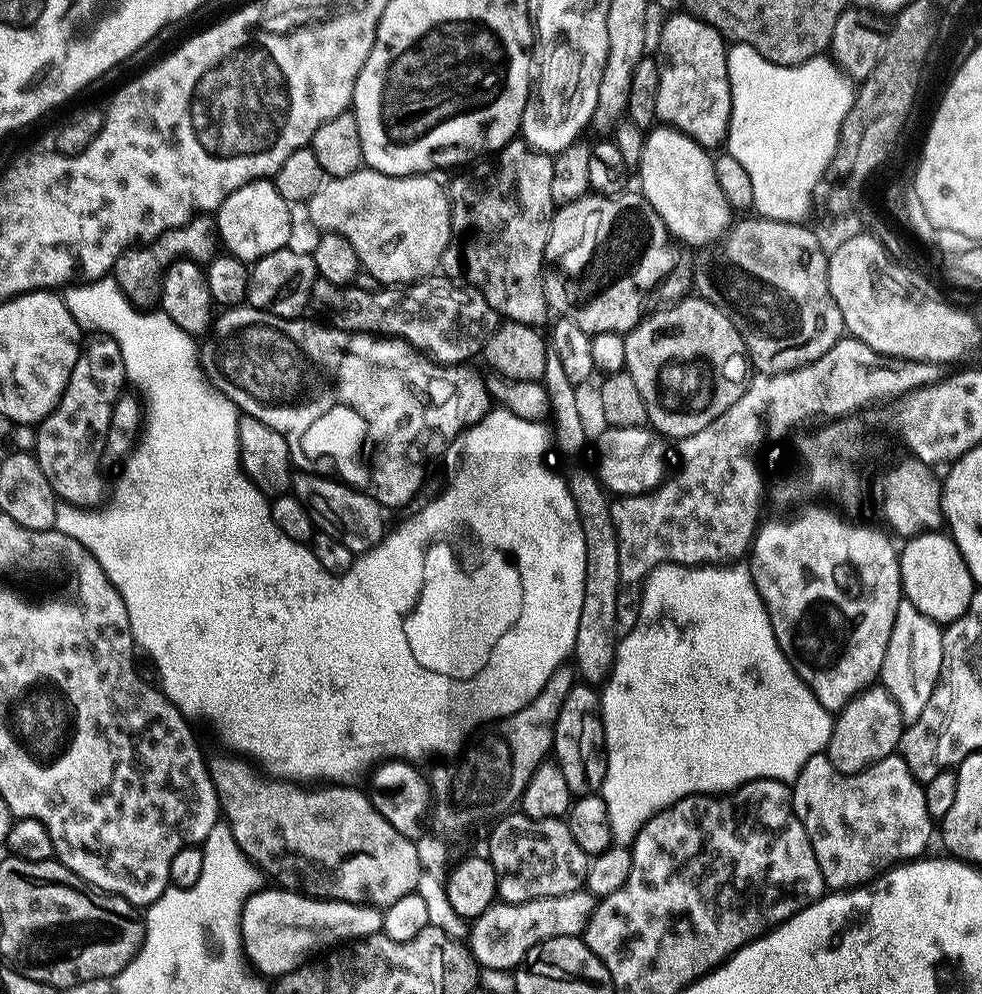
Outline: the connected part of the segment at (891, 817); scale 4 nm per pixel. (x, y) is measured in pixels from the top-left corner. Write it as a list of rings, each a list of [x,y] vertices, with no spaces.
[[[821,754],[810,758],[810,762],[806,762],[806,766],[802,766],[802,770],[796,775],[795,780],[791,781],[790,787],[792,790],[794,814],[798,814],[798,822],[802,822],[802,826],[806,830],[806,838],[810,838],[810,846],[814,850],[814,858],[818,858],[818,870],[822,870],[825,889],[847,890],[849,888],[858,888],[867,885],[869,882],[875,880],[880,873],[888,871],[889,868],[923,857],[925,853],[927,853],[924,851],[927,850],[928,843],[931,842],[932,836],[934,840],[934,821],[930,810],[926,808],[924,785],[914,778],[914,774],[910,772],[910,766],[906,766],[906,762],[899,754],[882,758],[876,764],[871,764],[869,768],[863,768],[861,772],[855,772],[853,776],[847,776],[839,772],[839,770],[832,765],[827,754]]]

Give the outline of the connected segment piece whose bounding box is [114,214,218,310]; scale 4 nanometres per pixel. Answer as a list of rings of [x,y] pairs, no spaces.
[[[196,214],[182,226],[166,230],[143,246],[126,249],[118,258],[114,269],[114,279],[131,304],[141,310],[148,310],[159,301],[164,272],[175,260],[207,262],[217,254],[218,233],[215,219],[208,214]]]

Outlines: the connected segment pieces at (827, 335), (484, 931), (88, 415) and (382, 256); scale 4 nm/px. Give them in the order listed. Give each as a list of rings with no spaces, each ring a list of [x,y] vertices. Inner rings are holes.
[[[737,219],[716,243],[703,245],[692,258],[692,282],[701,300],[709,300],[734,322],[734,330],[742,334],[751,367],[757,373],[773,376],[822,358],[845,335],[846,329],[842,310],[838,310],[838,302],[830,294],[829,253],[824,252],[819,238],[800,222],[755,219]]]
[[[587,890],[558,894],[554,898],[534,898],[521,904],[497,902],[471,921],[466,947],[481,969],[515,969],[529,950],[544,940],[563,936],[583,937],[597,903],[597,897],[591,896]]]
[[[105,335],[89,340],[92,341],[90,341],[89,344],[87,341],[80,349],[80,357],[78,358],[78,362],[74,362],[74,370],[70,374],[70,382],[66,382],[66,390],[62,394],[58,406],[45,420],[41,420],[39,424],[35,425],[36,447],[34,449],[34,455],[38,466],[42,466],[42,474],[46,474],[50,486],[55,490],[57,497],[59,497],[63,503],[72,504],[76,508],[95,509],[97,506],[103,505],[106,500],[106,492],[104,496],[104,476],[100,473],[100,464],[102,465],[102,461],[104,460],[104,443],[106,442],[106,434],[110,430],[112,411],[114,410],[117,400],[120,399],[122,393],[125,391],[124,384],[126,385],[126,377],[124,374],[124,363],[122,362],[122,350],[118,350],[118,342],[114,342]]]
[[[362,166],[346,178],[337,176],[325,179],[324,184],[309,198],[306,211],[308,220],[321,233],[336,232],[354,250],[360,259],[360,267],[376,279],[380,286],[405,286],[415,284],[424,277],[430,277],[437,271],[444,251],[452,244],[452,227],[450,226],[451,204],[445,185],[436,181],[432,174],[418,176],[391,176],[375,172],[374,169]]]

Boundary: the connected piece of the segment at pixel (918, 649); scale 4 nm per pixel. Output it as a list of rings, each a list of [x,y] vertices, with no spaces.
[[[900,599],[898,614],[894,614],[894,630],[890,630],[890,642],[886,646],[886,658],[882,658],[879,683],[892,695],[894,702],[898,702],[905,725],[916,721],[926,702],[930,702],[930,694],[934,694],[938,674],[942,670],[943,637],[941,625],[926,618],[918,606]]]

